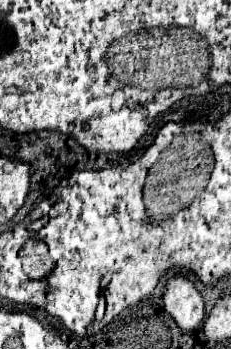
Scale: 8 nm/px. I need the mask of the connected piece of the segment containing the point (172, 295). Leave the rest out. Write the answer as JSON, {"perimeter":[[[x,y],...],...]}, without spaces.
{"perimeter":[[[174,277],[166,285],[164,311],[172,315],[184,333],[194,333],[204,323],[204,301],[194,283],[184,277]]]}

